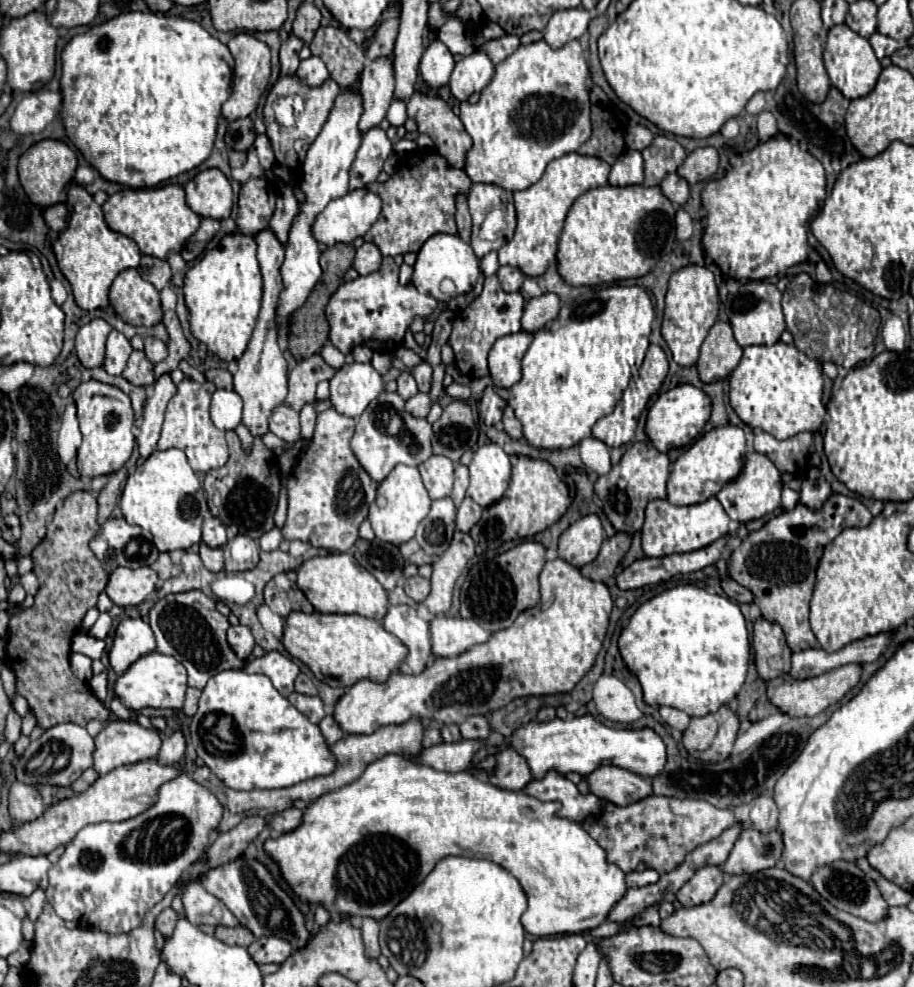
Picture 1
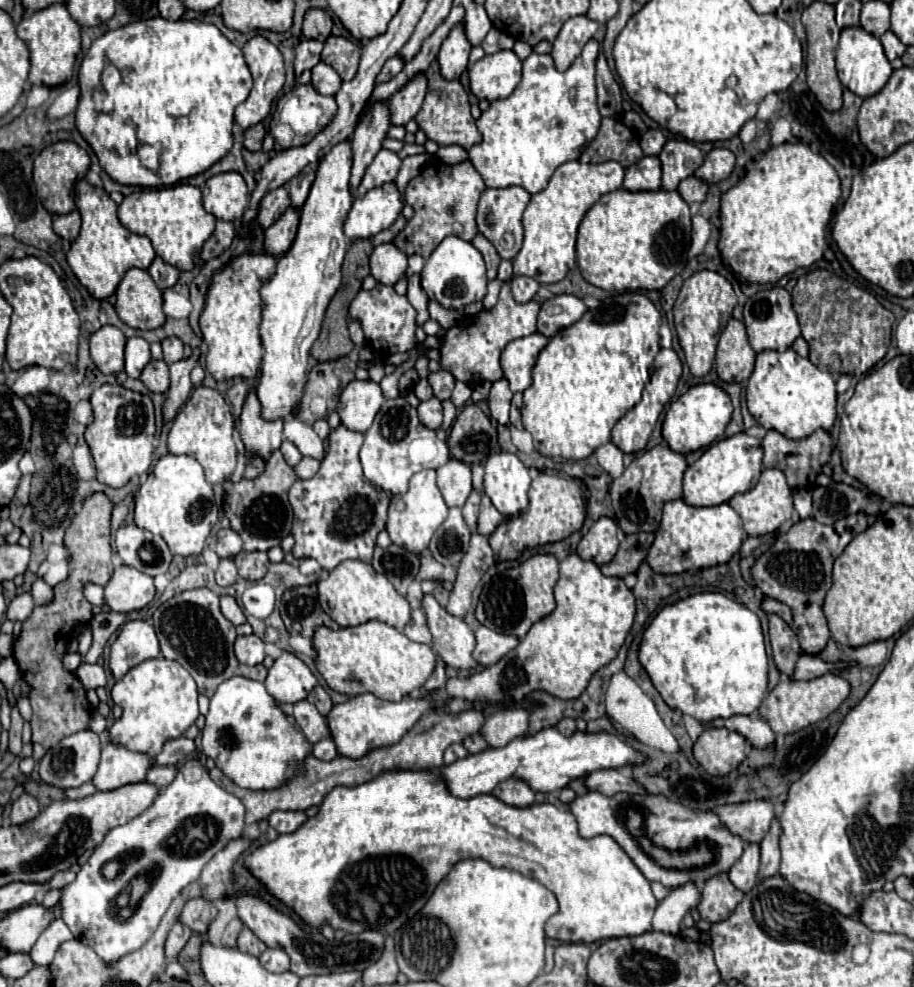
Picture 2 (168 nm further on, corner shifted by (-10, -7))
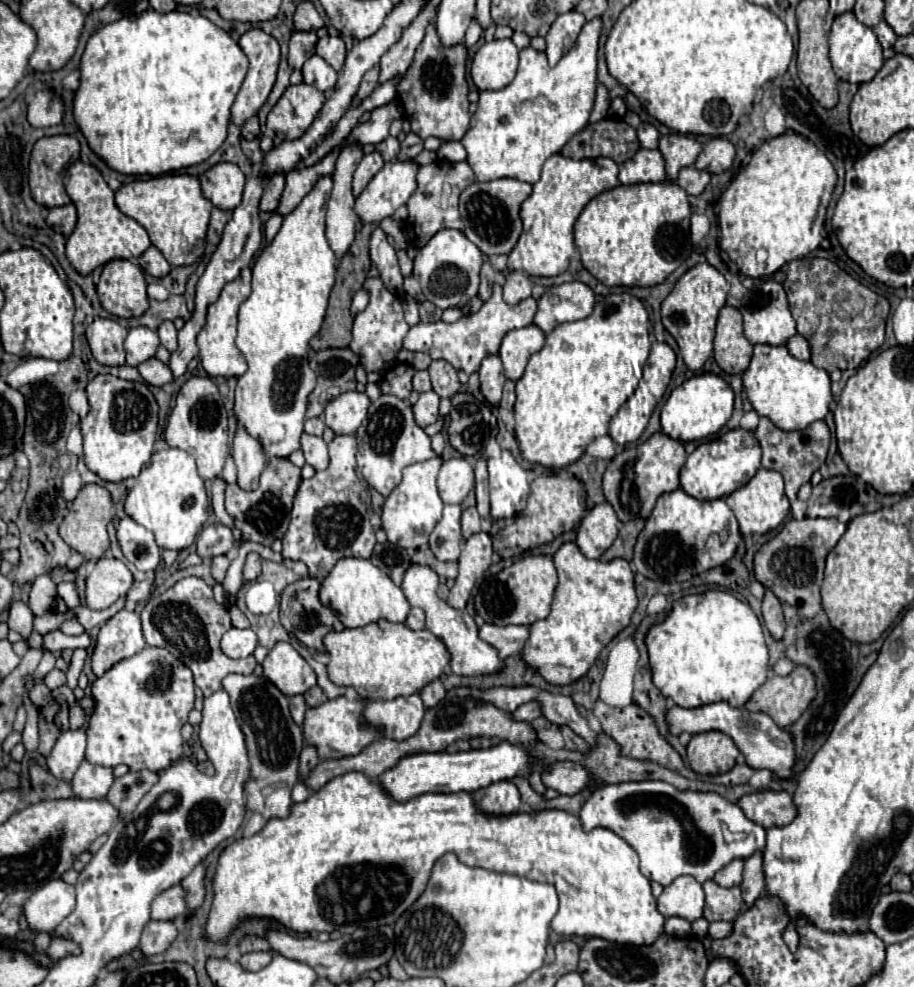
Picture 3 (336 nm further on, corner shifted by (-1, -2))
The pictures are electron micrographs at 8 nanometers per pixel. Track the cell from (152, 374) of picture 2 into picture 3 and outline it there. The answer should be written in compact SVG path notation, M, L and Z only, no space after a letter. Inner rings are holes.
M156 357L140 363L140 365L138 365L138 371L140 371L140 375L142 375L150 385L156 385L156 387L162 387L162 385L174 381L174 375L172 375L170 367L164 365L162 361L158 361Z

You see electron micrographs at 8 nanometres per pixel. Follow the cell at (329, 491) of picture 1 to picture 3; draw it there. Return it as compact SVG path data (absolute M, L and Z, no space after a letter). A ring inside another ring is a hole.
M338 435L328 445L330 465L312 479L302 479L294 499L292 523L282 537L282 555L306 563L316 579L324 579L334 563L344 557L370 559L376 545L376 531L382 527L380 513L384 497L356 473L356 437Z

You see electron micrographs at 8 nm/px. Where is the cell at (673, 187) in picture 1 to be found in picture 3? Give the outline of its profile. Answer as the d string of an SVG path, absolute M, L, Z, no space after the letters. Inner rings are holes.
M684 167L678 175L678 185L688 195L700 195L708 183L710 183L710 173L698 171L696 167Z

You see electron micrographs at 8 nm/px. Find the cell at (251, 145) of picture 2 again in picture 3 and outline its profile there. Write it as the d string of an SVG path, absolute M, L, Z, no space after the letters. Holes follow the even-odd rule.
M250 117L244 127L242 127L242 137L246 139L254 139L260 135L260 123L258 123L258 117Z

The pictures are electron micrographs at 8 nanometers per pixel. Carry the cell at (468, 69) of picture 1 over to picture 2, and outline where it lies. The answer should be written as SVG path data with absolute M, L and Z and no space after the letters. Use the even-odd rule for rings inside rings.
M499 50L469 66L469 90L479 100L507 98L521 80L521 60L513 50Z

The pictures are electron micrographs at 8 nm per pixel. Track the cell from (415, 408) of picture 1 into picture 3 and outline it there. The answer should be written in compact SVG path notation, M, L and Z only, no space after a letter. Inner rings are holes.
M426 391L420 395L420 399L412 405L414 409L414 417L416 417L416 423L424 429L432 423L436 423L438 419L438 403L440 403L440 397L434 393L434 391Z

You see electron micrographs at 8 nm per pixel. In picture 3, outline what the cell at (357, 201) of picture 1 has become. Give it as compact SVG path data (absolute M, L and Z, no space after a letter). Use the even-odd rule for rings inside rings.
M396 159L384 163L382 171L370 179L368 187L356 199L356 213L366 223L378 223L390 217L398 207L406 205L410 195L416 191L418 163L408 159Z

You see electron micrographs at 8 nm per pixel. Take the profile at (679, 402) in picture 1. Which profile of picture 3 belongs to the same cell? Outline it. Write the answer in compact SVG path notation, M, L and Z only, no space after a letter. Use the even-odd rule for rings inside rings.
M700 373L684 381L680 387L676 387L668 401L662 407L660 419L662 419L662 431L670 435L672 439L678 439L682 443L704 439L708 435L718 433L728 419L732 417L734 409L734 391L732 387L714 373Z

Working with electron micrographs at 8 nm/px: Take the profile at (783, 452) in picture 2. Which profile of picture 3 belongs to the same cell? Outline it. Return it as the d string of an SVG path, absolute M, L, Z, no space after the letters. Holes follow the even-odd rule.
M760 417L760 425L754 431L760 447L762 447L762 467L774 469L784 477L788 499L796 499L798 489L810 481L812 473L826 461L830 447L830 429L824 421L814 421L810 427L802 431L782 431L774 427L774 423L766 417Z

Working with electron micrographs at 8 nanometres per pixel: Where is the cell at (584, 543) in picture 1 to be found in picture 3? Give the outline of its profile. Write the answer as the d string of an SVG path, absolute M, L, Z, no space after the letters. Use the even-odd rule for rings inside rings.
M604 501L600 505L594 505L582 519L576 533L576 545L586 557L598 559L614 543L616 535L618 517L610 503Z

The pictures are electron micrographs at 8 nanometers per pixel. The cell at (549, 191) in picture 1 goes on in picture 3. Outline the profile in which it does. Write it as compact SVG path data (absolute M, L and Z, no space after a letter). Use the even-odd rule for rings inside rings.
M552 155L544 163L542 177L534 185L532 195L522 203L520 217L524 221L524 231L520 235L520 241L508 255L508 269L524 271L532 277L554 277L564 273L576 249L574 223L580 211L590 199L618 185L618 165L608 157L574 161L562 155Z

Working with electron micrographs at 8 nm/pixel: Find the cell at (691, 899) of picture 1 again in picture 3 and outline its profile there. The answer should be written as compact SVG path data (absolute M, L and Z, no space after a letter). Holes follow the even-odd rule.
M706 881L704 893L706 893L706 907L704 907L706 921L734 921L740 915L742 911L740 887L724 889L714 881Z

